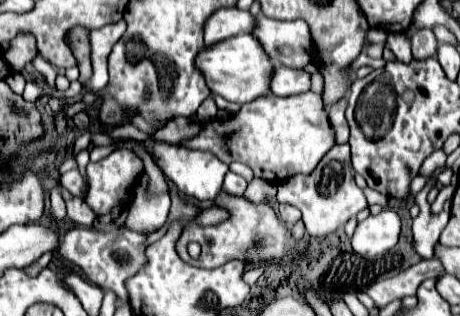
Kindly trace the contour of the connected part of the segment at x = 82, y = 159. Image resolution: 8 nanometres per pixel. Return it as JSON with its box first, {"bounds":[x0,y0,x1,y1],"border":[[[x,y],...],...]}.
{"bounds":[76,149,90,200],"border":[[[87,149],[80,151],[76,157],[76,161],[78,164],[79,172],[81,173],[81,175],[84,179],[84,183],[85,183],[85,195],[83,197],[83,200],[85,200],[86,194],[88,192],[88,182],[87,182],[87,177],[86,177],[86,166],[90,161],[89,151]]]}

